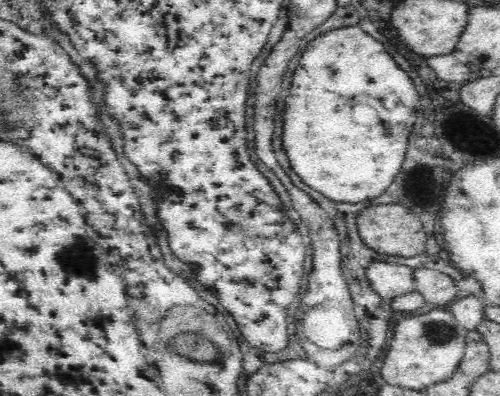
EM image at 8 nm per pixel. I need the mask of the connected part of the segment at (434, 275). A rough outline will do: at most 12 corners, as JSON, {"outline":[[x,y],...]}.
{"outline":[[413,269],[414,290],[427,304],[449,306],[459,289],[449,275]]}

